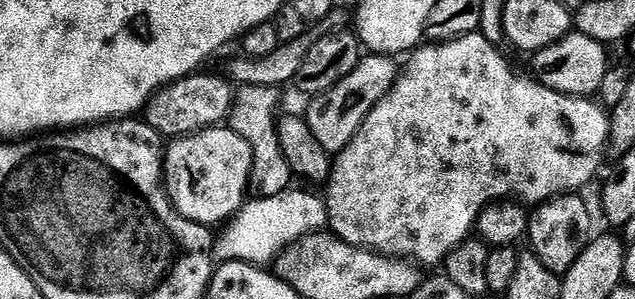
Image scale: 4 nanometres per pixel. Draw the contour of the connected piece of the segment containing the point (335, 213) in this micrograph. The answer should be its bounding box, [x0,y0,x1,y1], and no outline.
[323,33,610,268]

